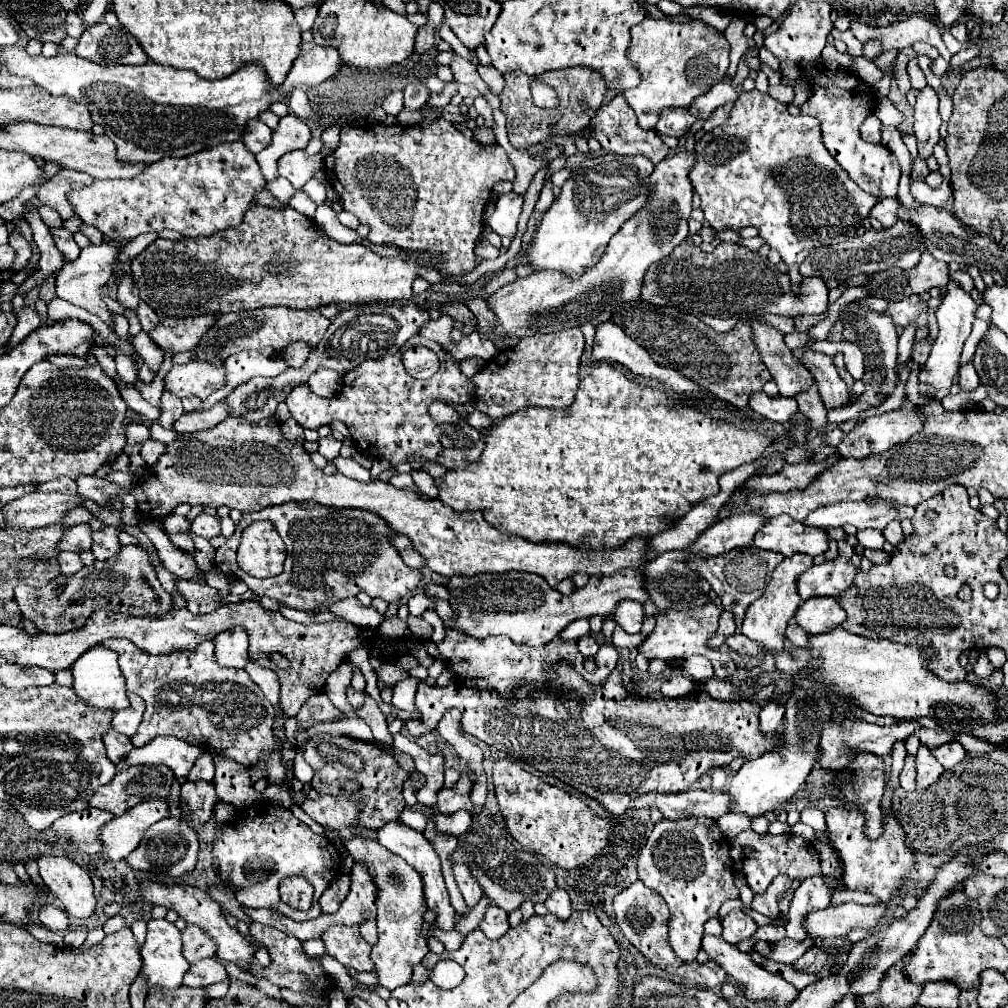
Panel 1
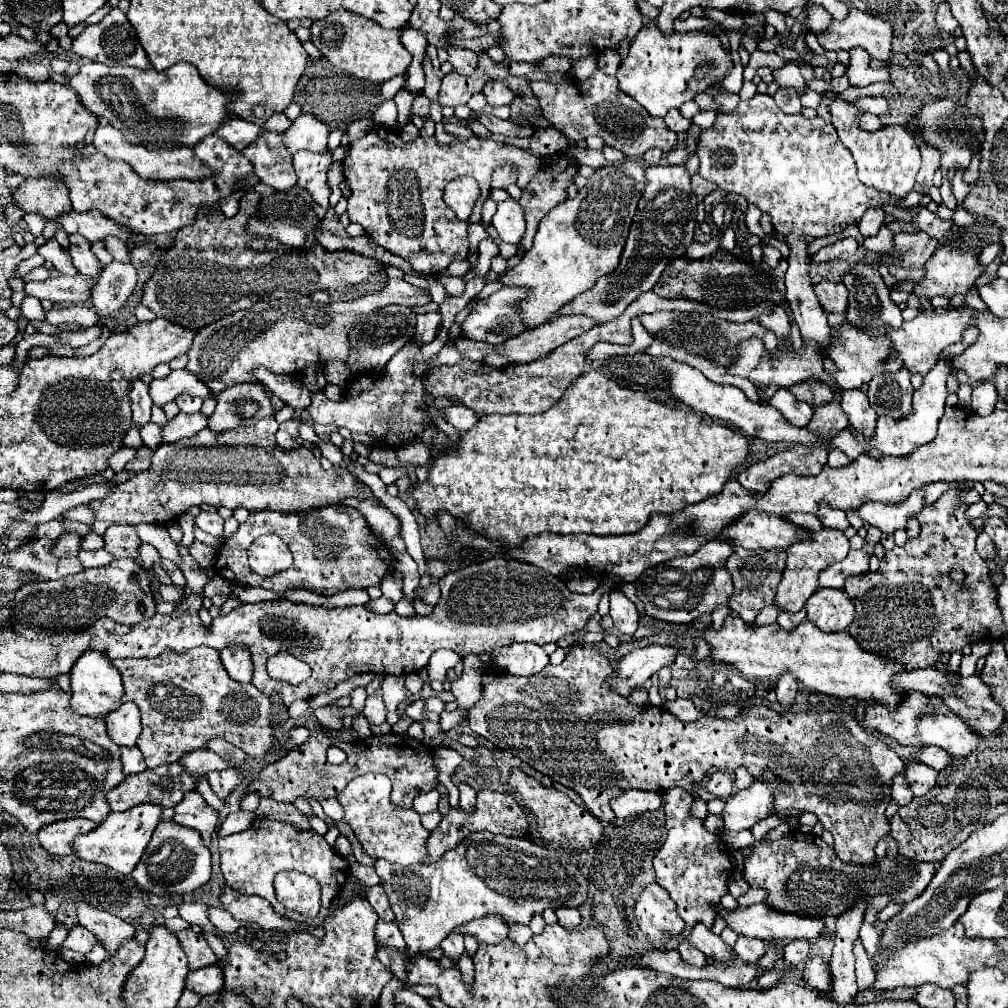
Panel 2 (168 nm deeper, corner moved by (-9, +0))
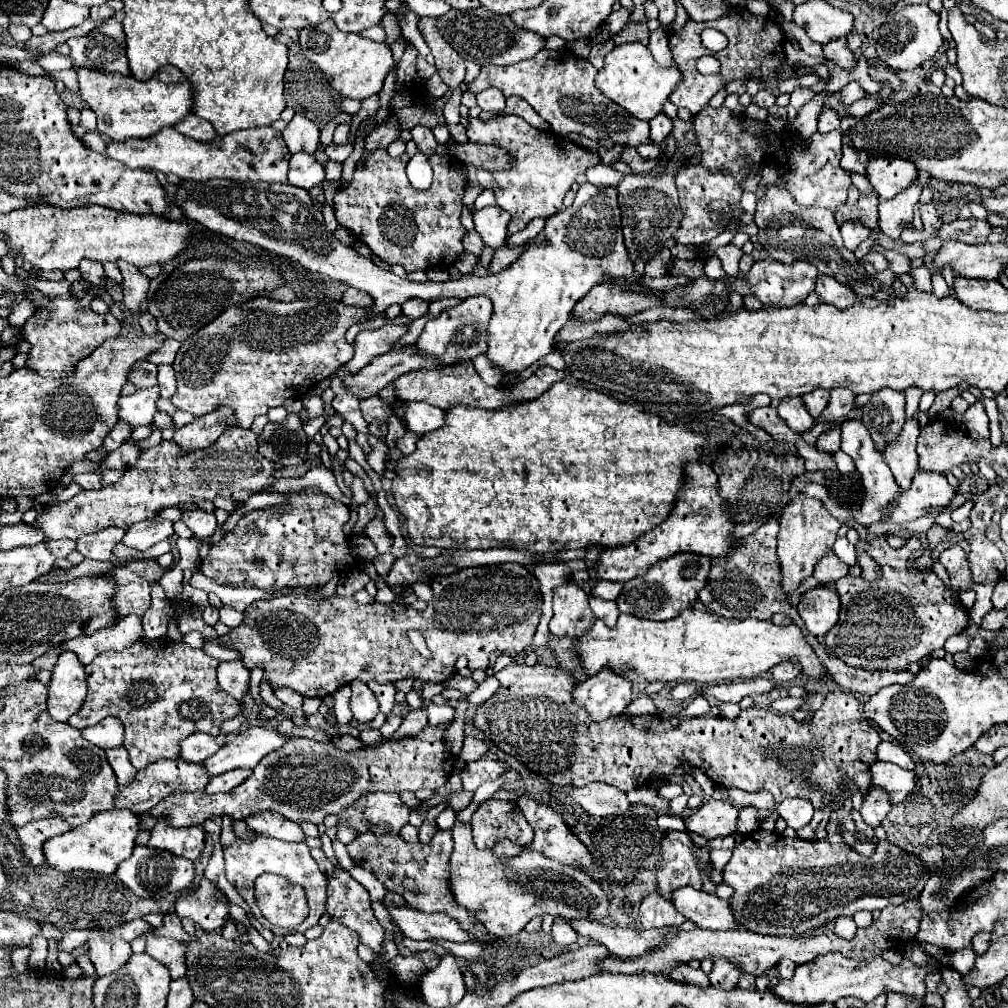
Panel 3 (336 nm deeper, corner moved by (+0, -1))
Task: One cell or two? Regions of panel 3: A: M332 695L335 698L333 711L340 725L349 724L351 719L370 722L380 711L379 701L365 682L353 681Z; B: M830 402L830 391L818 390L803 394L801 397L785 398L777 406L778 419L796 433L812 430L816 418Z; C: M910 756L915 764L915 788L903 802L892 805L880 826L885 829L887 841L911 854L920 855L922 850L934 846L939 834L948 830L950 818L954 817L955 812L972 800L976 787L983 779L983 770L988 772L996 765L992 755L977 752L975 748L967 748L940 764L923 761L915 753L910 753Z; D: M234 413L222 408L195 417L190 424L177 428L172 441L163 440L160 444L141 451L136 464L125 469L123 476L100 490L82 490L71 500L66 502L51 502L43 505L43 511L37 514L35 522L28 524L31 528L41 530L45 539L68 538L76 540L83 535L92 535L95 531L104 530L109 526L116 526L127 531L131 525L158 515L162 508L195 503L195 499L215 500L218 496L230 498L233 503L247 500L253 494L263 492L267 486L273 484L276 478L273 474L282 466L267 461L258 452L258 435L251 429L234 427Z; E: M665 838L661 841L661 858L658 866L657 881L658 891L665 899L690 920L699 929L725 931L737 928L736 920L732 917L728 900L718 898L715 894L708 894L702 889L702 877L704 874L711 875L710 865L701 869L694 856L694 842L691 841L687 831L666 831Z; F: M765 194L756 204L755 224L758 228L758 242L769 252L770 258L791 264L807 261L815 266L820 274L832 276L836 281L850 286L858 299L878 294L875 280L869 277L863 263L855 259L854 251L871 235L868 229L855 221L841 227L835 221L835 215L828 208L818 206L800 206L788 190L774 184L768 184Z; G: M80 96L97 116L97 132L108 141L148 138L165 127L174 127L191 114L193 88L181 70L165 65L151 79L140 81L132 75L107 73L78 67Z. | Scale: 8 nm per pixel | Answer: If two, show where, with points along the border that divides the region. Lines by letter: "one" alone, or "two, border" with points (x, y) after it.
A: two, border (349, 685), (351, 691), (349, 707), (353, 718)
B: two, border (799, 397), (802, 399), (806, 410), (815, 419)
C: one
D: two, border (233, 427), (227, 428), (205, 449), (184, 452), (172, 440)
E: two, border (701, 889), (691, 885), (683, 885), (672, 893), (670, 899)
F: two, border (840, 227), (839, 233), (842, 243), (853, 252)
G: one

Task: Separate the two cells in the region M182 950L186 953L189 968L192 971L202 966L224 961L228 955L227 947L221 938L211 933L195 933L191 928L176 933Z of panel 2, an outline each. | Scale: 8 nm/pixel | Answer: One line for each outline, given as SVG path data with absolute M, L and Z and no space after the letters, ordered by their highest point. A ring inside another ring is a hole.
M188 928L178 931L176 937L180 941L182 950L186 953L188 965L192 971L219 962L203 933L195 933L191 928Z
M203 933L203 935L206 938L206 942L209 943L209 946L212 948L212 952L216 954L218 960L224 961L228 952L221 938L216 938L215 935L211 935L211 933Z

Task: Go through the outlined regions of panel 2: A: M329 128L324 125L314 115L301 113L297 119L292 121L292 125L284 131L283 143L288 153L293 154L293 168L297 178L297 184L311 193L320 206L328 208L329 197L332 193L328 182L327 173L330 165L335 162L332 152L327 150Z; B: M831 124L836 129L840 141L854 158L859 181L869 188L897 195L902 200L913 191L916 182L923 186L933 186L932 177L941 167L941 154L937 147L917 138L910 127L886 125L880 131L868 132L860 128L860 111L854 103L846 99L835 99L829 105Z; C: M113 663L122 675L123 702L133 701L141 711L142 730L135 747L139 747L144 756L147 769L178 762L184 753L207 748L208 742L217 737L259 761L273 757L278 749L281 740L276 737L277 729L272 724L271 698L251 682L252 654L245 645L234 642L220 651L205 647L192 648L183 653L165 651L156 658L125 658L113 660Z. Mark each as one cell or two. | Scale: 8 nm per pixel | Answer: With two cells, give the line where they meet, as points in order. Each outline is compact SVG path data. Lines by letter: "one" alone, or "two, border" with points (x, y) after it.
A: two, border (326, 150), (300, 149), (293, 154)
B: two, border (918, 139), (916, 143), (920, 154), (920, 165), (915, 177), (916, 181)
C: two, border (219, 651), (219, 658), (225, 671), (236, 680), (250, 682)

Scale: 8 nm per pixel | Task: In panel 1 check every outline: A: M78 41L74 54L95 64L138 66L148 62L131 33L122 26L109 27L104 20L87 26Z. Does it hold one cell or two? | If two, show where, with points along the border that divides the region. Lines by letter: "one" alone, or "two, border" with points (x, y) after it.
A: one

